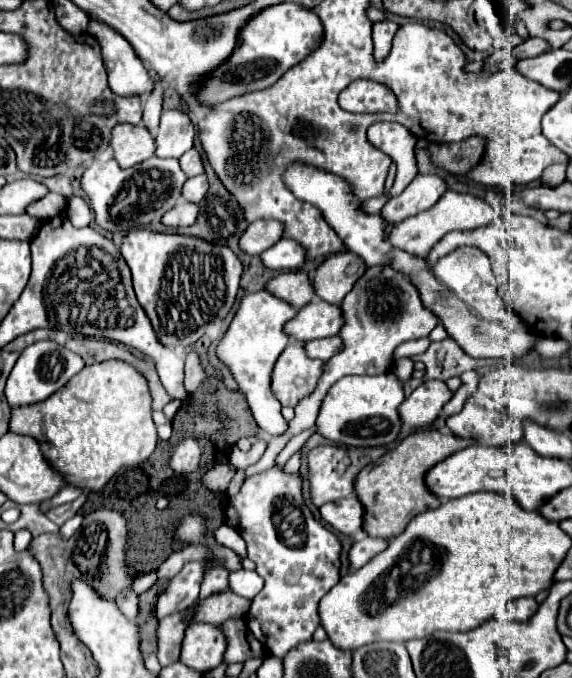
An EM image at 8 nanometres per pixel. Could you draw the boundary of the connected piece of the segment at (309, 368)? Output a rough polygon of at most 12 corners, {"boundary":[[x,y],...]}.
{"boundary":[[290,342],[272,370],[282,406],[310,396],[326,362]]}

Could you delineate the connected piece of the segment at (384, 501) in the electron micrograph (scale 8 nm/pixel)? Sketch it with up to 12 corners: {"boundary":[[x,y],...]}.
{"boundary":[[416,430],[356,478],[364,530],[394,538],[440,506],[426,472],[476,444]]}

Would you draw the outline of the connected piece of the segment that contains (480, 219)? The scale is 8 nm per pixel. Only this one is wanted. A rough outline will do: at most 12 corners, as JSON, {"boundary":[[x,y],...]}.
{"boundary":[[448,190],[434,208],[398,222],[390,242],[416,256],[452,230],[490,224],[494,210]]}

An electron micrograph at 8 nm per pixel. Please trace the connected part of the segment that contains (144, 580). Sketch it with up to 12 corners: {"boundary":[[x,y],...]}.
{"boundary":[[156,571],[135,579],[132,589],[140,595],[157,581]]}

